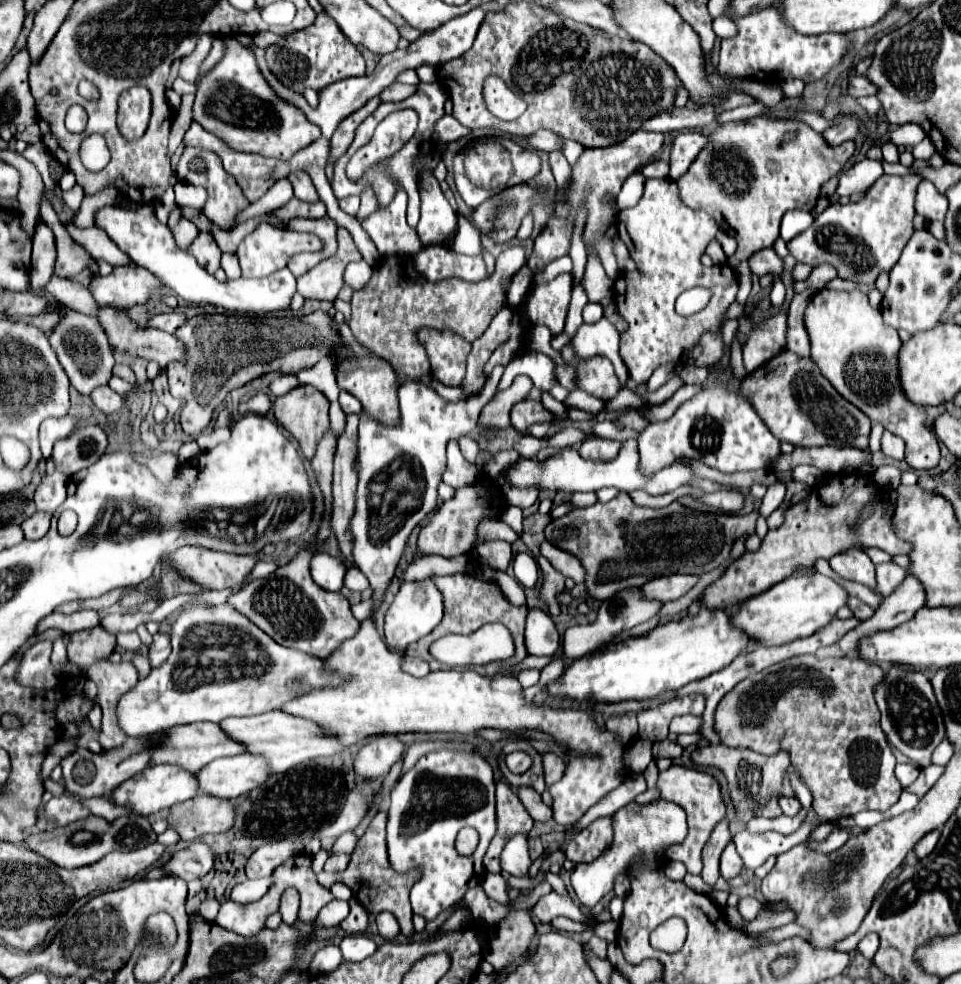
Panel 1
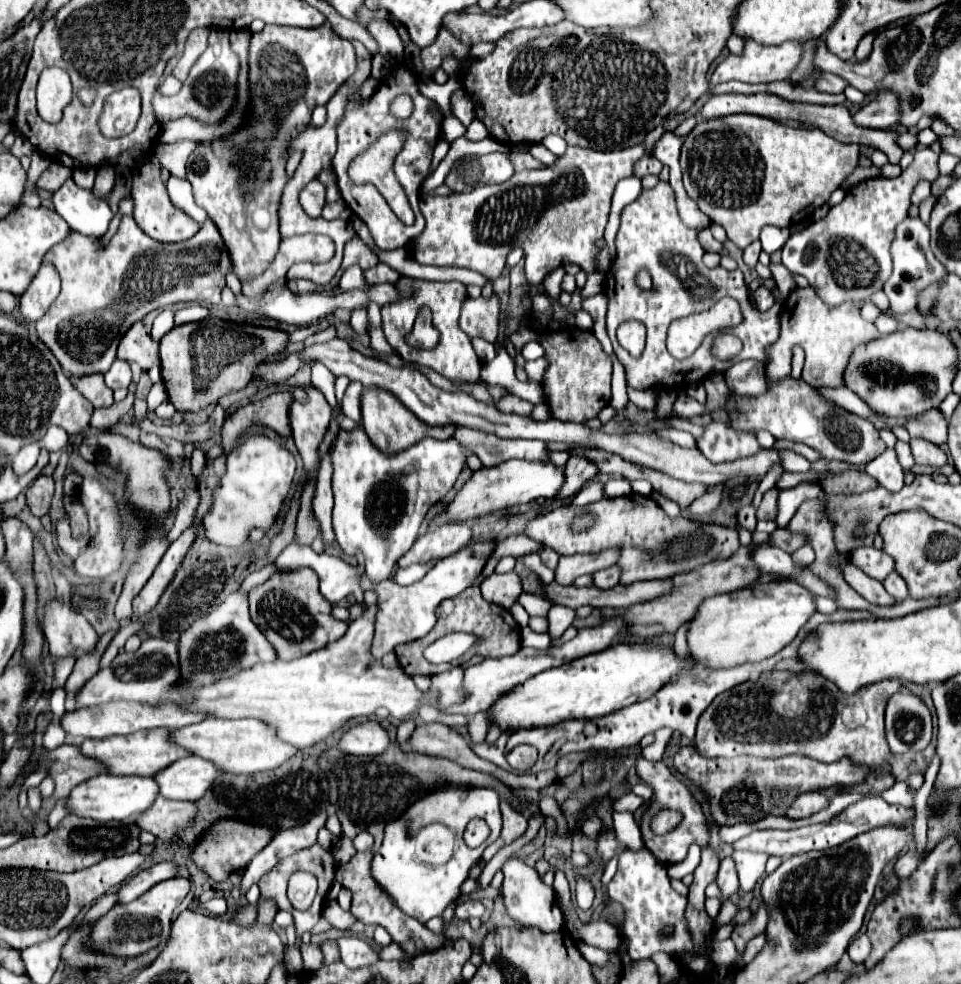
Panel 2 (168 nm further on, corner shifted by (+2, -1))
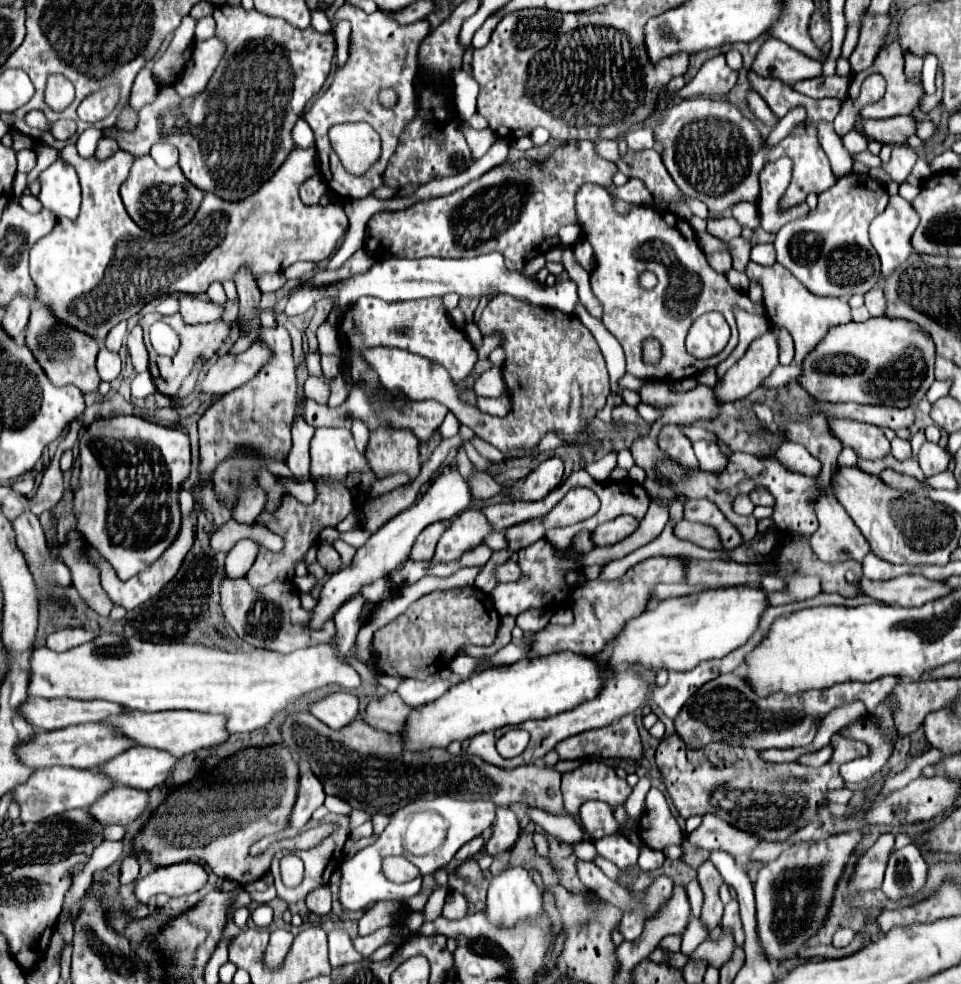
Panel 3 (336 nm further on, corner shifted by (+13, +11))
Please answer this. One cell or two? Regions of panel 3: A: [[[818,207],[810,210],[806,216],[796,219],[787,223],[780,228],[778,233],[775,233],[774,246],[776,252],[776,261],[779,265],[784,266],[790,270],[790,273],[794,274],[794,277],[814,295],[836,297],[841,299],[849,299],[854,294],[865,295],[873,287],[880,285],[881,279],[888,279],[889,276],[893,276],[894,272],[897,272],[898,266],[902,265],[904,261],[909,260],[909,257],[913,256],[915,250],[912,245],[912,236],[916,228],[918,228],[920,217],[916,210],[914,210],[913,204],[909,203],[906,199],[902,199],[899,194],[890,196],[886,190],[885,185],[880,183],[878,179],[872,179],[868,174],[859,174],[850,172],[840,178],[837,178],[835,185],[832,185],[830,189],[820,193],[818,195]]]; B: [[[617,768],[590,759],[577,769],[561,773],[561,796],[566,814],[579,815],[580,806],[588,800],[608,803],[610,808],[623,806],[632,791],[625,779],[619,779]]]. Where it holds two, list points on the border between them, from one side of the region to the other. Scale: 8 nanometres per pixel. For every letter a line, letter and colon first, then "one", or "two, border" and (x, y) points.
A: two, border (890, 196), (883, 210), (868, 227), (868, 238), (878, 256), (882, 278)
B: one

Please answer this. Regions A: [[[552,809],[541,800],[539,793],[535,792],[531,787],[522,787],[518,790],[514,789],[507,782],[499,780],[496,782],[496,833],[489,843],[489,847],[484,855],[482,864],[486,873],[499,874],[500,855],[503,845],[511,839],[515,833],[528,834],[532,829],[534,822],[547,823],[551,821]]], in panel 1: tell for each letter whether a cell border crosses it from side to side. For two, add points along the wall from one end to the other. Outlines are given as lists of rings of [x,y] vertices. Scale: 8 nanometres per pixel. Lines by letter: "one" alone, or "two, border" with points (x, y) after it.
A: two, border (517, 790), (522, 806), (534, 821)

